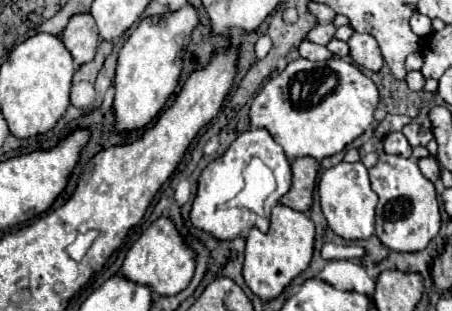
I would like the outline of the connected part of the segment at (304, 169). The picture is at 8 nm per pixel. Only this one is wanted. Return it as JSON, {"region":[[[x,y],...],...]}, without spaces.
{"region":[[[311,156],[295,158],[295,162],[291,164],[291,170],[293,170],[293,186],[281,198],[281,204],[307,212],[313,202],[313,190],[315,190],[315,180],[317,180],[317,172],[319,172],[319,162],[313,160]]]}

